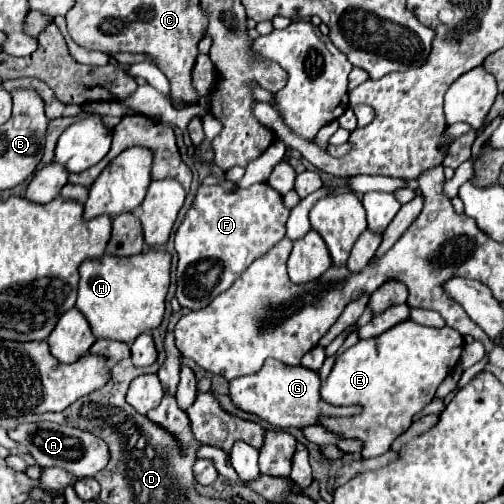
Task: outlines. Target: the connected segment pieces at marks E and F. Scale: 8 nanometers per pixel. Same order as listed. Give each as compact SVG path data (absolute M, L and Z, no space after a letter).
M404 320L376 338L360 340L338 356L320 394L328 404L362 404L364 410L350 418L322 418L322 426L346 438L364 440L364 458L382 456L410 428L412 418L434 398L440 382L456 366L462 346L464 338L450 326L430 328L414 320Z
M268 182L252 184L232 194L220 186L202 184L174 238L178 252L176 298L180 306L198 310L228 290L258 256L284 238L288 216L290 208L284 206L282 194Z

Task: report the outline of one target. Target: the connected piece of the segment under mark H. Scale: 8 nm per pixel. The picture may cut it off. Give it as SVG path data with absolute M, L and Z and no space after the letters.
M146 248L140 256L132 256L132 258L116 258L116 256L104 254L102 258L86 260L80 266L76 308L84 314L84 318L88 320L92 328L92 334L98 340L108 338L108 340L130 344L140 334L160 326L162 316L164 316L164 300L166 300L168 286L170 286L170 254L160 252L160 250L150 250L150 248Z

